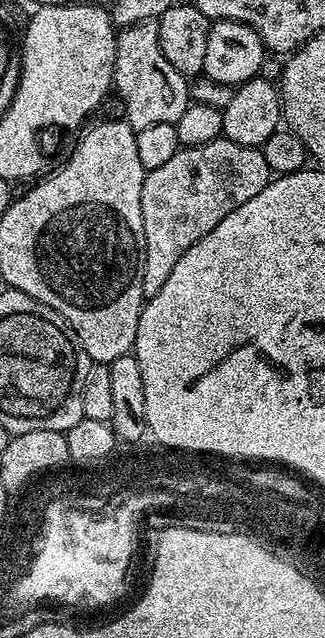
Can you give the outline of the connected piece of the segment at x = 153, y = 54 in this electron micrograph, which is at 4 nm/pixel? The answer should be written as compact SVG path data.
M157 20L129 25L117 34L113 88L122 96L122 105L126 108L124 120L135 131L156 123L174 125L192 104L187 78L176 71L176 67L164 59L164 51L160 51Z

